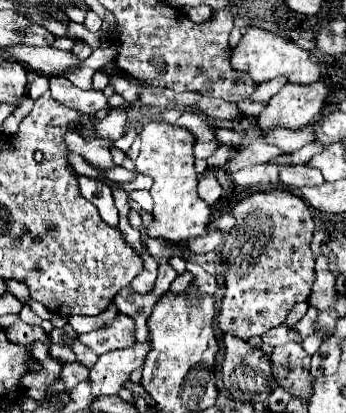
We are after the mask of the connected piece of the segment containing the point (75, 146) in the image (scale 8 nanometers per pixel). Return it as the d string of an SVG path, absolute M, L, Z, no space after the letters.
M67 133L65 141L67 141L69 151L79 153L83 159L89 161L94 167L108 169L115 166L111 153L108 150L109 144L112 144L111 141L107 141L107 139L95 139L87 142L85 139L81 139L79 135L75 135L75 133Z

